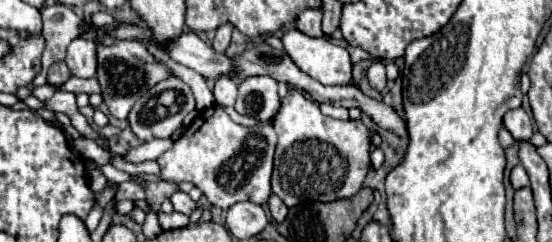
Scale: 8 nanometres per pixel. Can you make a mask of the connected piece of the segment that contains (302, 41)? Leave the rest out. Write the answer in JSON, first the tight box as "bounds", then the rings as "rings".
{"bounds":[282,29,352,85],"rings":[[[290,29],[282,37],[284,49],[290,59],[312,79],[324,85],[352,83],[350,67],[336,65],[336,59],[350,59],[348,51],[324,37],[308,37],[298,29]]]}

